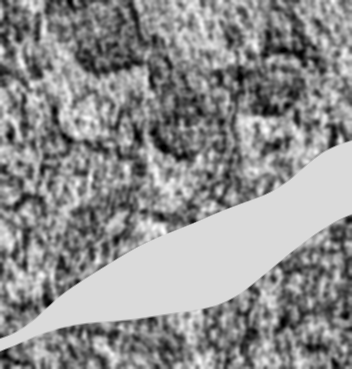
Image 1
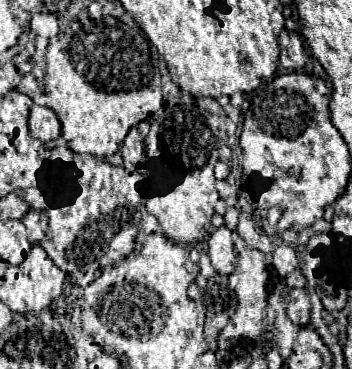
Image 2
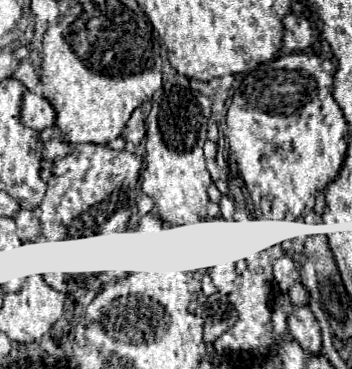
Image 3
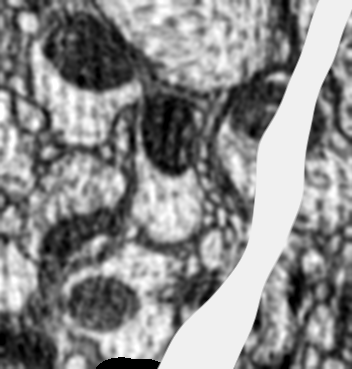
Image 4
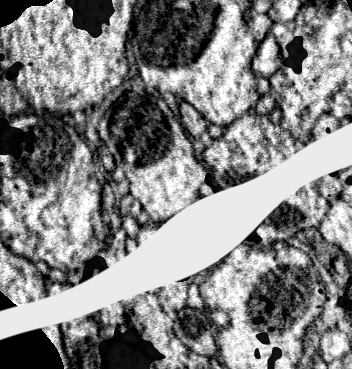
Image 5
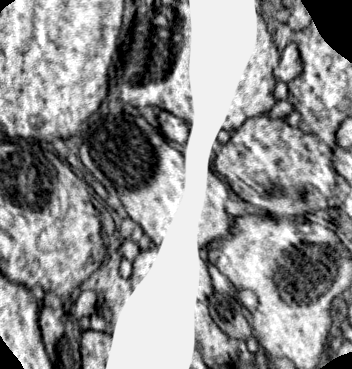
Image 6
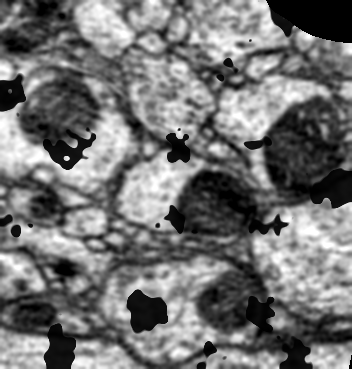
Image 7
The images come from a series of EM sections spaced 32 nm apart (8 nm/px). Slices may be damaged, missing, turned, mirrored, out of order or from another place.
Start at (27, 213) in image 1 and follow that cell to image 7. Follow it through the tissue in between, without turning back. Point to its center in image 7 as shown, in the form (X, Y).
(152, 43)

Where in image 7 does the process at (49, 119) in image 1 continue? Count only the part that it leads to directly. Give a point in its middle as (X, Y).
(261, 64)

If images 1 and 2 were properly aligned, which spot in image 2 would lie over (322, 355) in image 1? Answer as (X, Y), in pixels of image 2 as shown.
(312, 334)

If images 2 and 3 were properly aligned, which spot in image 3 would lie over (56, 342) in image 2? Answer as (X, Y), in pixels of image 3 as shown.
(58, 366)

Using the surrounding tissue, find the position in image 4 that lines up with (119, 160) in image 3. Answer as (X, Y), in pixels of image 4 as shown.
(108, 171)

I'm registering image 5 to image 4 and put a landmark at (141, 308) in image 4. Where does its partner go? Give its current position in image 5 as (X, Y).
(244, 323)

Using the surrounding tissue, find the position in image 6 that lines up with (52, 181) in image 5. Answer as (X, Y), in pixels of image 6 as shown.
(46, 206)

